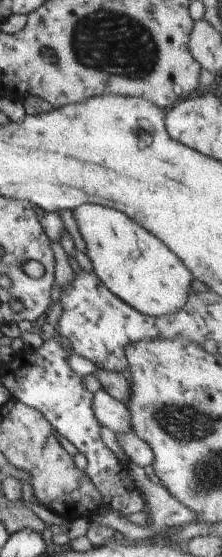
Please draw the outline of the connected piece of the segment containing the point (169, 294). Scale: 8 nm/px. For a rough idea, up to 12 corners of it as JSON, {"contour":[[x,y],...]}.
{"contour":[[114,208],[74,219],[95,276],[148,317],[183,310],[192,274]]}

